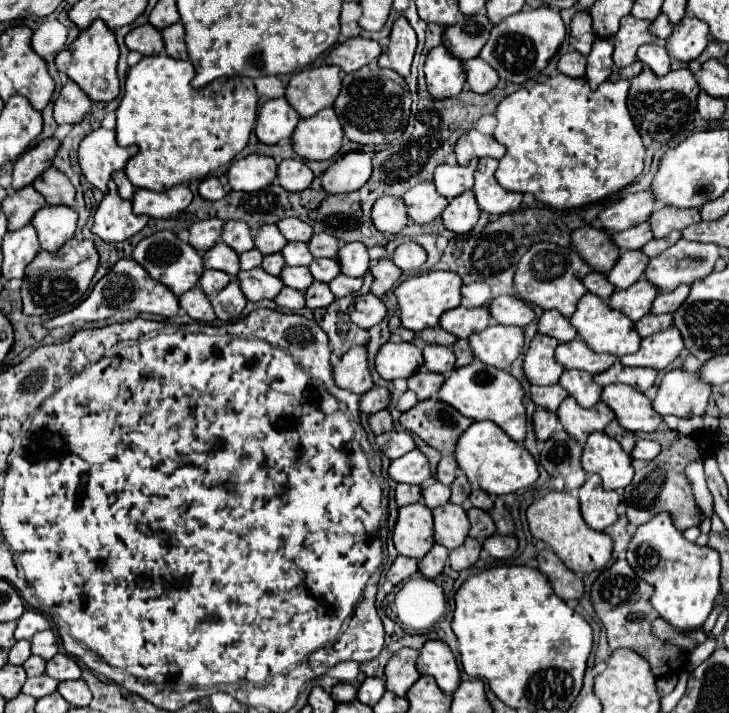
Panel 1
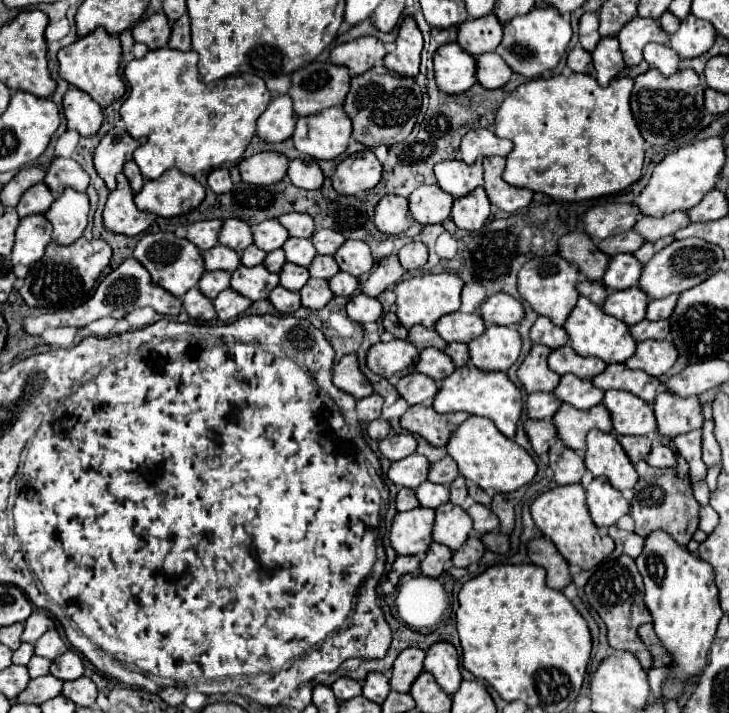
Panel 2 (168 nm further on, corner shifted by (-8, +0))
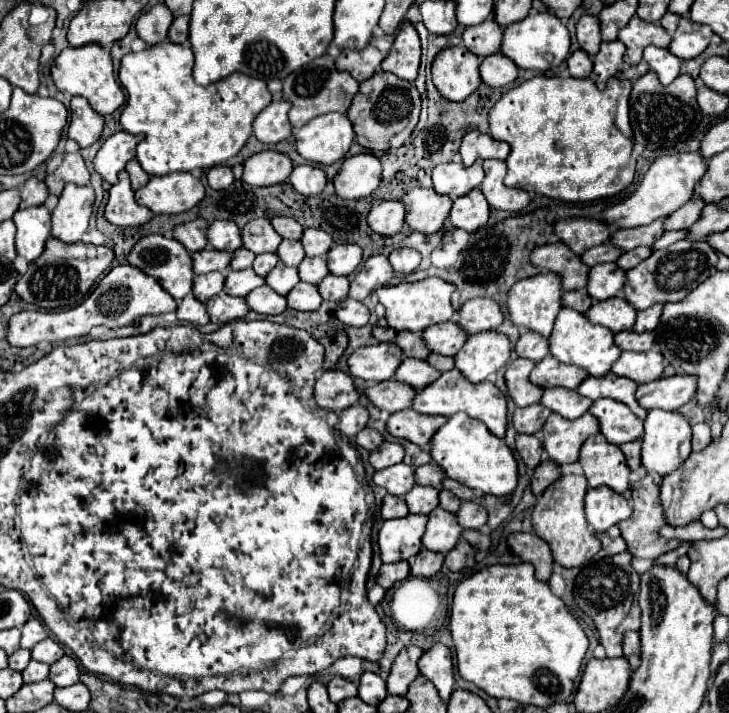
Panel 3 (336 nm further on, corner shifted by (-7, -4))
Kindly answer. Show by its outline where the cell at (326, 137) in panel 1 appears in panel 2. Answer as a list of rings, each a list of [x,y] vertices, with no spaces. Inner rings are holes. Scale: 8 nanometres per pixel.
[[[328,107],[316,115],[300,117],[292,135],[296,149],[312,159],[334,159],[348,147],[352,121],[342,107]]]

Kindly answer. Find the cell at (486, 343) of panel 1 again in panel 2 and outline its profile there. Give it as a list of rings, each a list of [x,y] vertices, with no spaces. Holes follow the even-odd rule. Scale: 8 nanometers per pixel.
[[[490,325],[484,329],[484,333],[480,337],[476,337],[474,341],[468,343],[470,363],[482,371],[508,371],[510,365],[518,359],[520,347],[522,347],[522,341],[520,341],[520,335],[516,329],[502,327],[502,325]]]

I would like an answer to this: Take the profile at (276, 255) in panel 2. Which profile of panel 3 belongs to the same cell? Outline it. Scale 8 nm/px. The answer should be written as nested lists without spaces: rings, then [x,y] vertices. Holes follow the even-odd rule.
[[[263,253],[263,255],[257,255],[255,257],[255,263],[253,263],[253,269],[259,277],[267,277],[267,273],[279,263],[279,257],[277,253]]]

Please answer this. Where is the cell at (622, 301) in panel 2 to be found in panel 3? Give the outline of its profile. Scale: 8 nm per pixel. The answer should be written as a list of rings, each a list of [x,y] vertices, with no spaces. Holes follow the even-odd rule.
[[[613,297],[607,301],[595,301],[587,311],[587,317],[591,323],[603,325],[613,333],[619,333],[625,329],[633,329],[637,313],[635,309],[631,309],[631,305],[627,305],[627,301],[623,301],[623,297]]]

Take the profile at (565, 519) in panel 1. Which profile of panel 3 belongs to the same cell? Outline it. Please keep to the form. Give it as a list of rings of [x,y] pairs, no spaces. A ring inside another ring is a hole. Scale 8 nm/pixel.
[[[563,475],[543,493],[541,501],[533,509],[531,521],[535,533],[549,543],[555,563],[563,567],[585,567],[601,551],[601,541],[595,537],[595,531],[585,521],[585,491],[587,479],[583,475]]]

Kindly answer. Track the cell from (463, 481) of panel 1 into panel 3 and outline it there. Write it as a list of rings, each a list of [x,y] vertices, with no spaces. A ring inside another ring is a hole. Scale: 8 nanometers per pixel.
[[[443,489],[441,491],[441,495],[439,495],[439,499],[441,499],[441,507],[443,509],[447,509],[447,511],[451,511],[451,513],[457,513],[459,511],[459,505],[461,505],[461,499],[457,499],[451,491],[447,491],[447,489]]]

